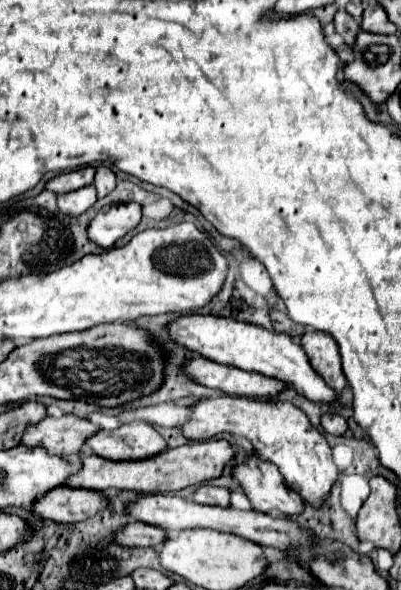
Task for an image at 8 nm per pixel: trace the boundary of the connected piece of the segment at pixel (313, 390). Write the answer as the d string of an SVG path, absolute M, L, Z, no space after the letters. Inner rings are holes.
M189 313L189 315L179 315L175 321L171 321L167 325L167 333L173 343L183 345L185 349L197 355L203 355L217 363L235 365L245 371L259 371L263 375L291 383L297 393L305 395L315 403L331 403L335 399L335 391L327 387L327 383L311 369L301 343L297 343L285 331L277 333L273 329L265 329L249 321L237 321L233 317Z

